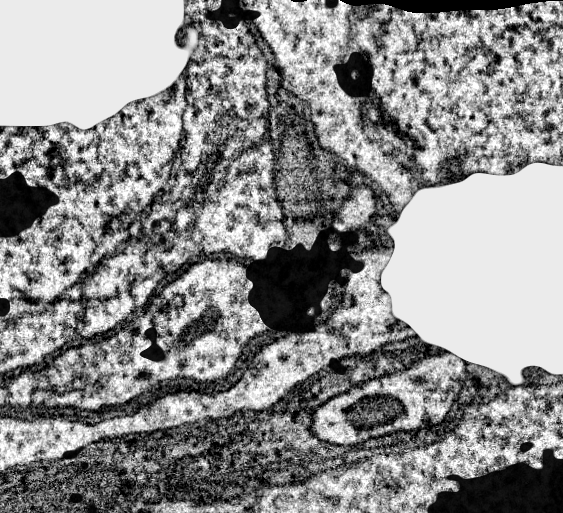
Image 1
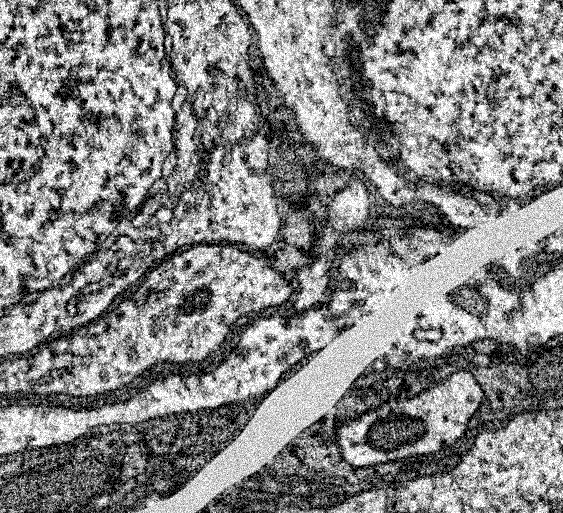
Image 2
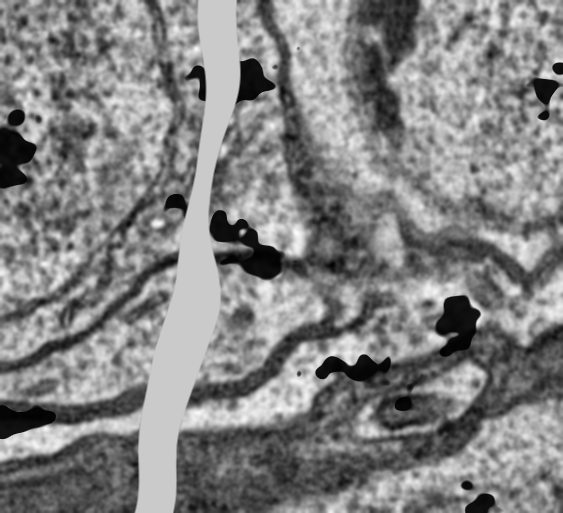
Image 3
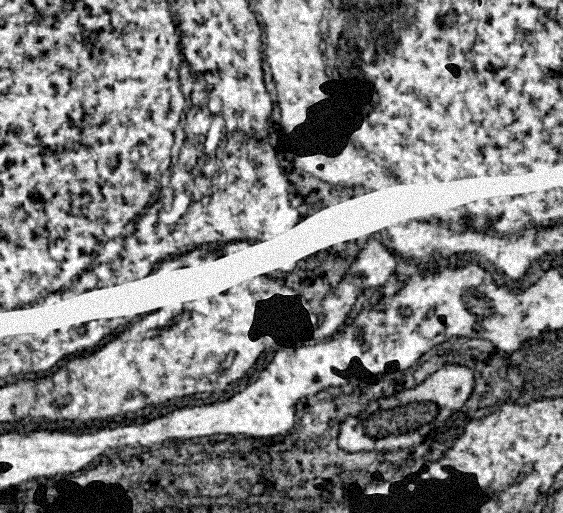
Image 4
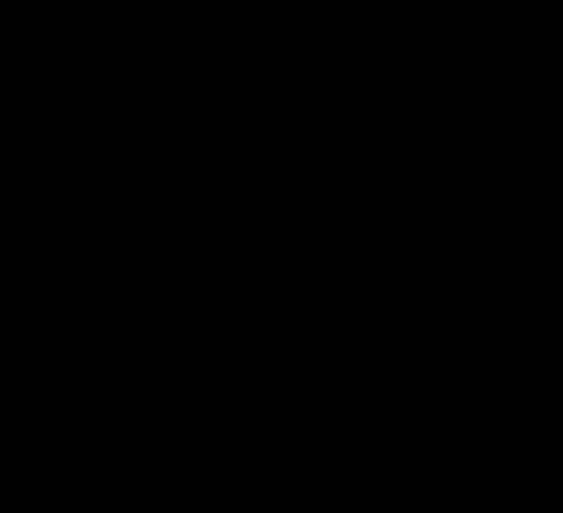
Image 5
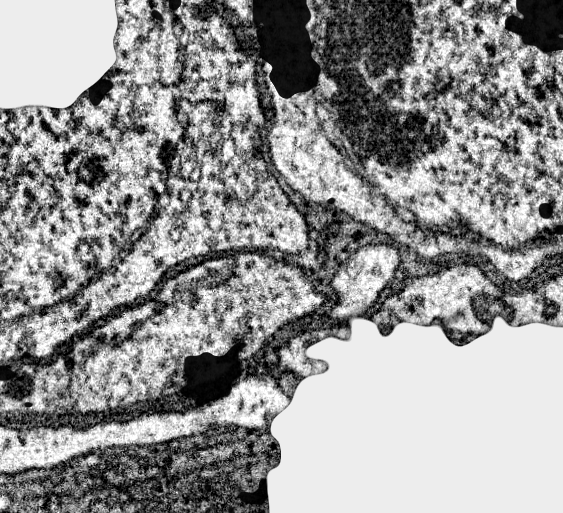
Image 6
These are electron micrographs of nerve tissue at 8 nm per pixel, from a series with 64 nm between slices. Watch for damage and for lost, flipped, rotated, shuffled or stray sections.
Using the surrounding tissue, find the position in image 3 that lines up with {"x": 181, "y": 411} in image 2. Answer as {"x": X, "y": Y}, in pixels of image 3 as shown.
{"x": 209, "y": 427}

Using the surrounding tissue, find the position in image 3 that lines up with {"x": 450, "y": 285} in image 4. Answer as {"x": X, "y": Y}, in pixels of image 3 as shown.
{"x": 467, "y": 280}

